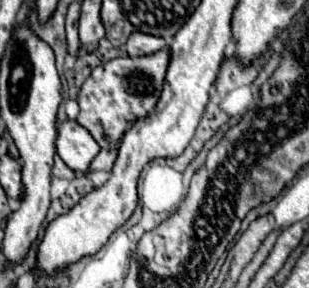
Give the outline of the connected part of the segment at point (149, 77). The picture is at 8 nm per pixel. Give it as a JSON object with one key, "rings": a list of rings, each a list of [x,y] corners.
{"rings":[[[163,48],[155,54],[131,58],[131,56],[121,56],[113,58],[101,66],[97,66],[91,76],[83,82],[79,90],[79,116],[75,118],[101,146],[99,154],[93,158],[89,170],[97,172],[111,172],[115,158],[117,158],[117,148],[123,138],[123,134],[143,116],[147,116],[159,102],[159,94],[163,88],[163,78],[167,72],[167,62],[169,62],[169,48]]]}

